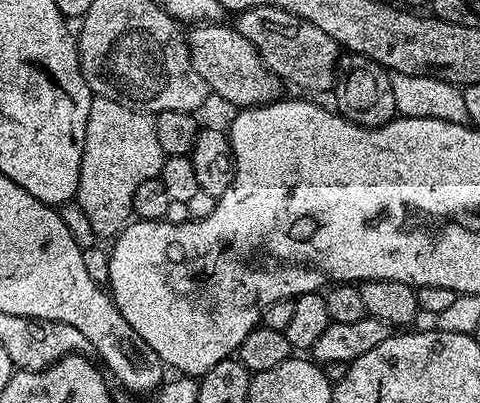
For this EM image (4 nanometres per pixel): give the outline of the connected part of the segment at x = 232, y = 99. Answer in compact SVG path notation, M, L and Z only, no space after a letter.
M231 24L193 25L187 30L186 40L194 71L202 75L205 86L211 92L213 89L222 100L229 101L235 107L251 107L267 105L281 96L280 78L268 69L254 44Z

